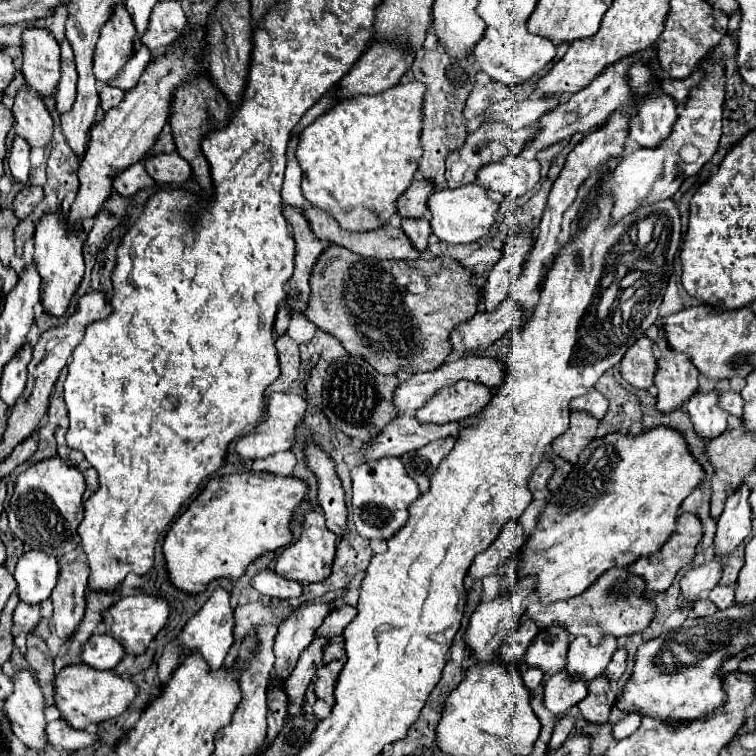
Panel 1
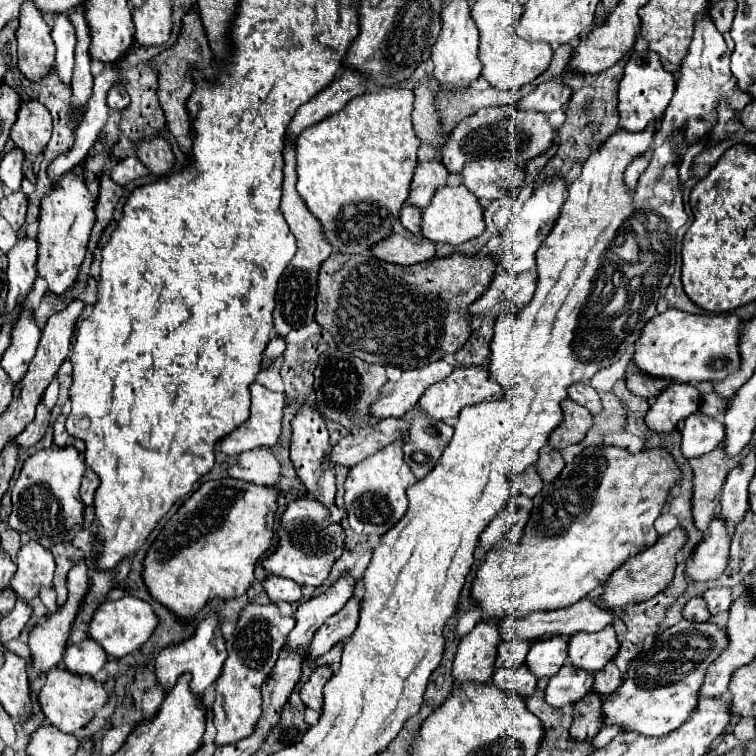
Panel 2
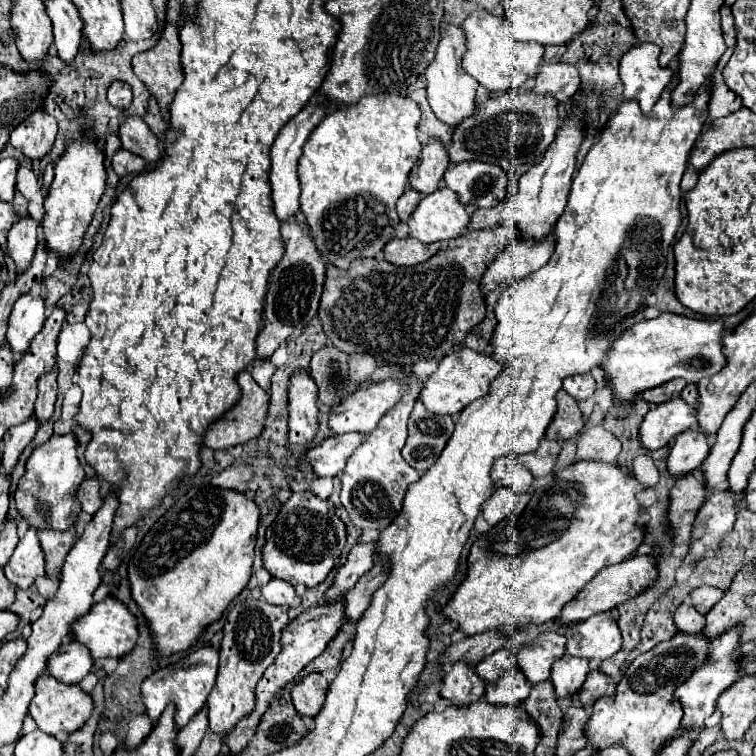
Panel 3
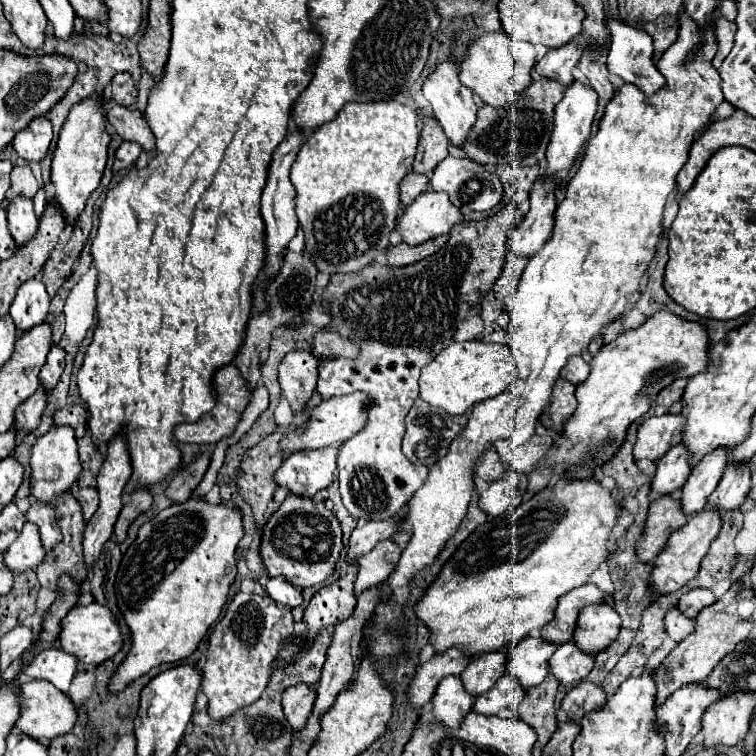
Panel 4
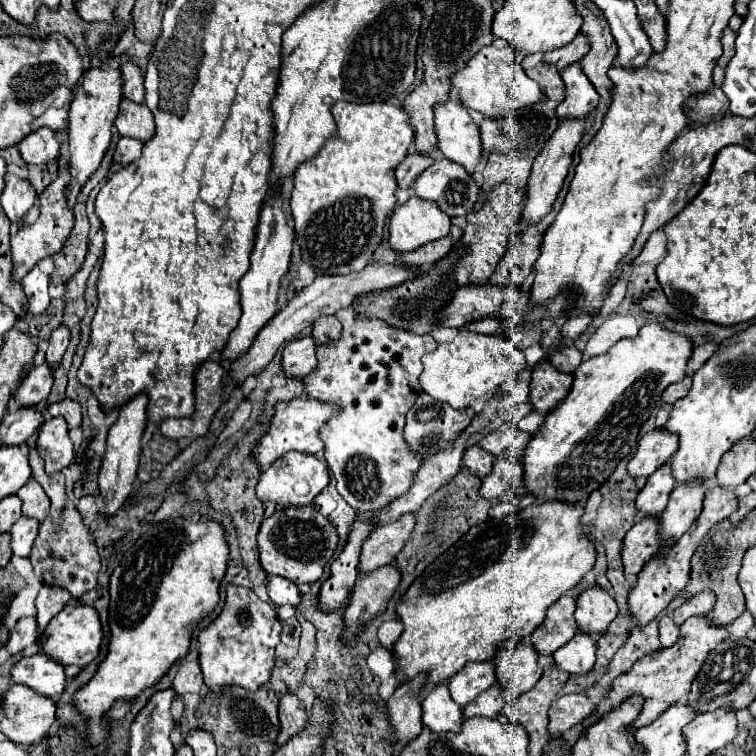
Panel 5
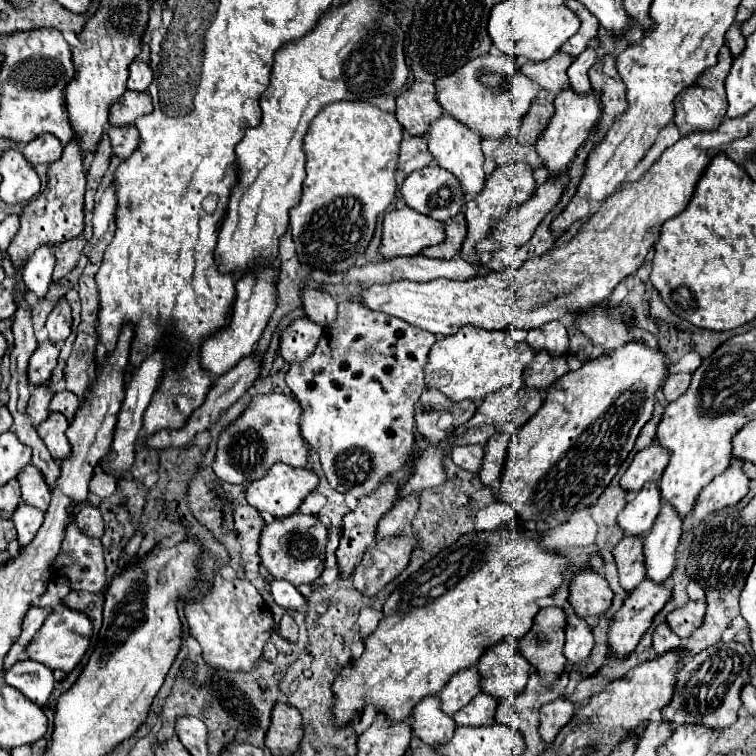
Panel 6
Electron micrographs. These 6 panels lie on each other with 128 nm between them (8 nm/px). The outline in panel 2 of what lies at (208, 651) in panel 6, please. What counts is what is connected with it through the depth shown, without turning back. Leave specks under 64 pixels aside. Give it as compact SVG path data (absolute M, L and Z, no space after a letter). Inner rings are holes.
M248 604L238 620L234 638L226 642L228 658L216 684L216 700L212 706L212 722L216 726L216 746L244 740L254 734L256 724L262 718L262 694L260 686L268 678L278 660L278 652L284 646L288 632L294 628L294 618L284 618L276 604Z

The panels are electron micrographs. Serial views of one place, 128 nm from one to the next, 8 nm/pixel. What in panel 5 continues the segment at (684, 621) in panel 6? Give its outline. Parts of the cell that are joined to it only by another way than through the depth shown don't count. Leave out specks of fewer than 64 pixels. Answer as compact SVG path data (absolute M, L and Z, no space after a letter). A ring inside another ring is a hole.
M702 590L698 594L694 594L692 598L688 598L680 608L674 610L672 618L674 622L680 626L684 624L684 620L688 620L690 616L698 616L698 614L708 614L716 604L716 594L712 590Z

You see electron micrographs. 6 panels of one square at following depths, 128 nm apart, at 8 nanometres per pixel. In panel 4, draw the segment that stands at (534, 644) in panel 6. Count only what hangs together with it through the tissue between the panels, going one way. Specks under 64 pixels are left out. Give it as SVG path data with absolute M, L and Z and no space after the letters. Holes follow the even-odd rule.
M584 584L576 590L560 596L554 620L542 628L544 640L552 640L556 644L570 642L582 608L592 606L592 604L604 604L606 598L608 598L608 592L600 590L596 584Z

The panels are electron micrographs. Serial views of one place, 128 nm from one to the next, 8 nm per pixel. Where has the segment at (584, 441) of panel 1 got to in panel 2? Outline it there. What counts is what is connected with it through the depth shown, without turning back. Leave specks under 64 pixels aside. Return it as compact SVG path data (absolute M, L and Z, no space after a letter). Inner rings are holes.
M564 400L562 410L564 410L564 424L560 424L560 428L556 428L556 432L552 432L548 440L548 444L556 450L564 450L572 444L582 442L586 438L586 432L594 424L592 414L572 400Z

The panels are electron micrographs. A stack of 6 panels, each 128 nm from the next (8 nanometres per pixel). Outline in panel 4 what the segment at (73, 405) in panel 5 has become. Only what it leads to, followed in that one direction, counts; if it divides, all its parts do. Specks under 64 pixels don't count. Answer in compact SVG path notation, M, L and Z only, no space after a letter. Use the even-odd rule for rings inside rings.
M82 404L76 406L64 406L54 414L54 424L64 426L70 424L76 430L76 438L82 438L86 434L86 408Z

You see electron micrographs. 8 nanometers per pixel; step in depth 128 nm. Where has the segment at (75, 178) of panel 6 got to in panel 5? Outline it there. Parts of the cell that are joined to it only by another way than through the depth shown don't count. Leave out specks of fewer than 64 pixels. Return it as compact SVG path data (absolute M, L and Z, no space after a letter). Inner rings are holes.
M60 170L58 178L38 196L40 218L34 224L30 224L30 226L22 226L12 236L12 240L10 240L10 244L12 244L12 262L14 262L12 280L20 282L38 264L38 260L56 254L62 248L64 238L68 238L68 234L72 230L72 224L74 224L74 214L68 210L66 196L64 196L64 188L68 186L68 180L70 180L68 170Z

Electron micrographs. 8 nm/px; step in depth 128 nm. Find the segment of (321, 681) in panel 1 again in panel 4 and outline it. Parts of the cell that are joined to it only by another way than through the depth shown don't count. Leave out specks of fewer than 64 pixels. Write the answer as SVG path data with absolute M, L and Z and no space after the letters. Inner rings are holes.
M298 682L296 686L290 686L284 692L282 696L284 714L294 730L300 730L306 726L306 720L314 708L314 700L316 700L316 692L312 690L310 684L304 684L304 682Z

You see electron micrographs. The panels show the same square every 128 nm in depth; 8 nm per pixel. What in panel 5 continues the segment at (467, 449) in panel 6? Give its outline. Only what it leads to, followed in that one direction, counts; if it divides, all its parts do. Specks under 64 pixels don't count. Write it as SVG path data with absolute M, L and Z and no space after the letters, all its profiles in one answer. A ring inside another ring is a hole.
M470 446L464 456L462 456L462 462L464 466L478 478L486 478L490 472L492 472L492 462L494 462L494 456L486 450L482 450L480 446Z

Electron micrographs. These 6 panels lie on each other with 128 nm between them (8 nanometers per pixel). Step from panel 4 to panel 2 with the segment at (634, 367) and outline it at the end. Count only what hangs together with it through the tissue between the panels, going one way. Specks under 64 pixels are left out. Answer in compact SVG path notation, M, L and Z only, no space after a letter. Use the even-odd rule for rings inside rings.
M668 308L642 328L642 336L632 358L638 368L650 376L688 384L698 384L702 380L722 382L726 376L740 370L740 338L742 318L738 314L702 316Z

